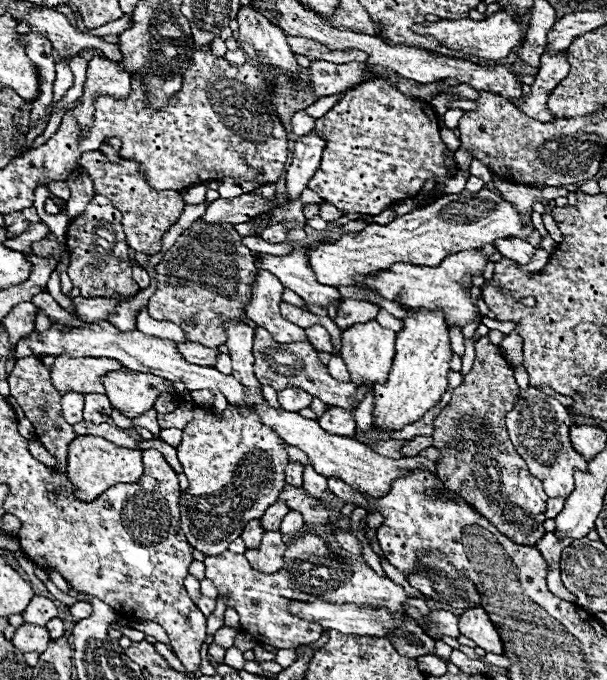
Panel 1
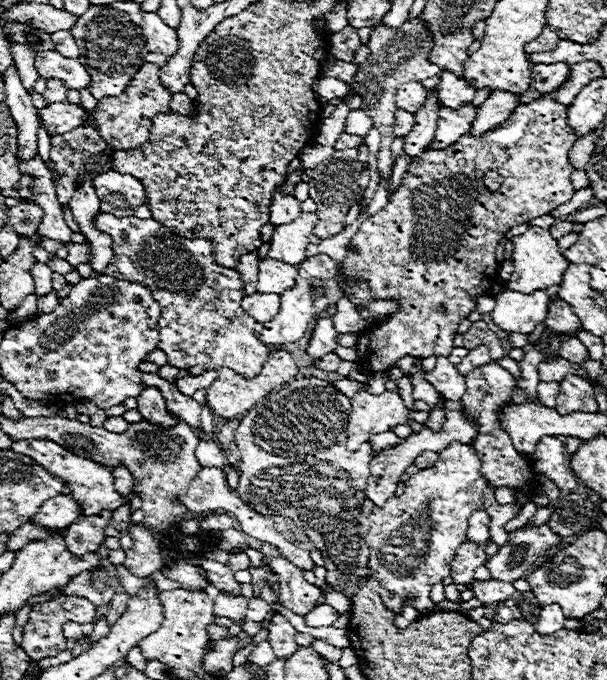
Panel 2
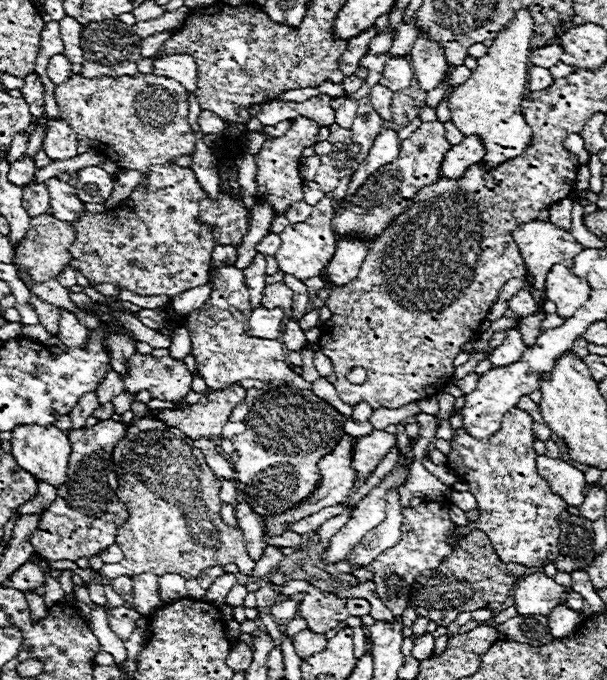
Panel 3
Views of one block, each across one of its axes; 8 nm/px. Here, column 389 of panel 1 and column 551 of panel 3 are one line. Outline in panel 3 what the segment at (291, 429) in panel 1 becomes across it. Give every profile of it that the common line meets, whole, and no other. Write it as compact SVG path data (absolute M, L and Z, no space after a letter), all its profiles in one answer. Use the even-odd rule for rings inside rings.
M538 456L536 468L538 474L542 474L542 478L546 478L546 482L550 484L550 490L560 496L568 506L580 506L584 502L584 472L566 464L560 458L548 456Z

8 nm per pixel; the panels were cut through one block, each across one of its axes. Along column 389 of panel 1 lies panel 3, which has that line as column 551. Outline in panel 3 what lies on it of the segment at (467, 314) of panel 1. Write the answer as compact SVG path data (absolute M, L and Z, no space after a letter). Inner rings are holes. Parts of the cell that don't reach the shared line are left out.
M556 264L546 278L546 296L556 304L562 318L574 316L574 312L590 298L590 284L584 278L574 276L566 266Z

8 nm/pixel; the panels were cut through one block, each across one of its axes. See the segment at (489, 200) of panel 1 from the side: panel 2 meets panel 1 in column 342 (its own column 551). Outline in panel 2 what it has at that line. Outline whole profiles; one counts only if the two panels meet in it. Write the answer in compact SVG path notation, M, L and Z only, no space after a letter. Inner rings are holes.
M532 226L528 228L528 232L512 238L512 256L514 256L514 272L506 288L522 294L532 294L534 290L546 290L548 286L556 286L558 280L562 278L562 272L570 264L562 256L558 242L556 238L552 238L550 230L538 226Z

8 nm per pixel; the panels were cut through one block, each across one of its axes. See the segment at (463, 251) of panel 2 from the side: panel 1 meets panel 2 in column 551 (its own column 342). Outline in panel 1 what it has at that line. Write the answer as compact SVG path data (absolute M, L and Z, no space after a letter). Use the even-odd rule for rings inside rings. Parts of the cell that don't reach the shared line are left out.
M368 80L366 84L348 90L326 116L316 120L314 132L326 140L326 148L320 170L312 176L308 188L344 214L356 212L362 216L376 216L394 202L416 196L428 178L436 178L436 186L450 178L450 168L446 166L448 148L440 138L434 108L428 102L418 102L400 94L382 80Z

